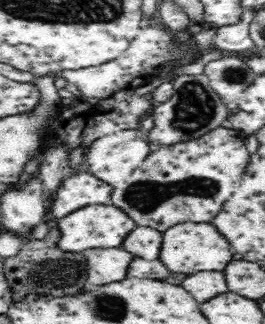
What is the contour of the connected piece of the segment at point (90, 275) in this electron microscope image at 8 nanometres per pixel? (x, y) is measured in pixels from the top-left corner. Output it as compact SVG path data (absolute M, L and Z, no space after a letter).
M92 249L84 251L88 264L87 283L78 294L91 290L92 286L111 284L126 278L126 269L132 261L132 255L124 249Z

